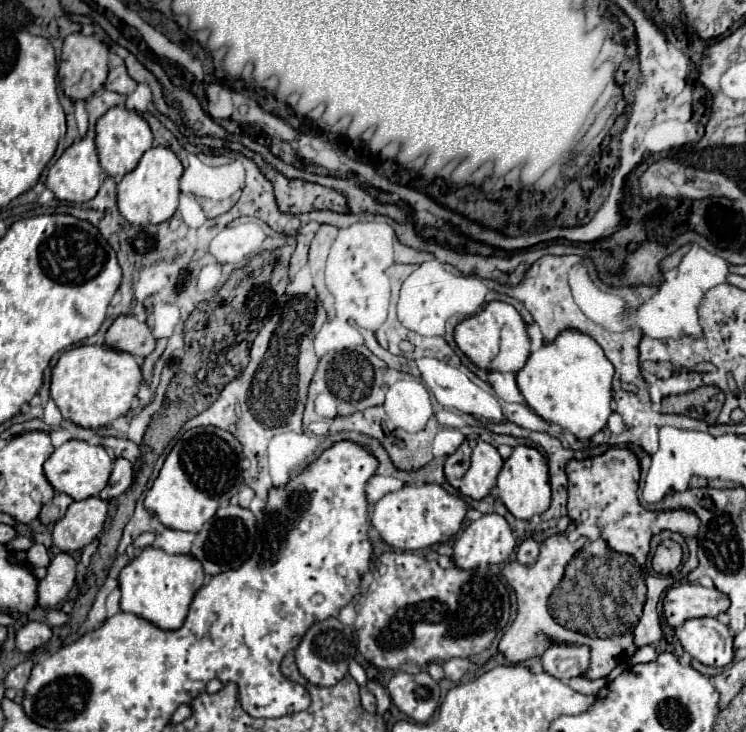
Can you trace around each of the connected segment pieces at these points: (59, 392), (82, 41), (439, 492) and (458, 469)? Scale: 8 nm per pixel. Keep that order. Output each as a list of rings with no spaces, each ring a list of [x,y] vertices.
[[[82,345],[62,353],[52,371],[50,395],[64,419],[70,419],[80,427],[98,429],[110,425],[114,419],[130,411],[140,383],[142,371],[134,355],[100,345]]]
[[[72,33],[64,39],[62,47],[62,61],[58,69],[62,91],[72,101],[88,99],[96,89],[100,89],[108,77],[108,47],[94,37],[84,37],[82,33]]]
[[[428,483],[428,485],[404,485],[400,491],[392,491],[384,495],[372,513],[372,527],[380,533],[380,539],[400,551],[418,551],[434,547],[436,543],[444,543],[454,533],[460,531],[462,521],[466,517],[468,505],[448,493],[444,487]]]
[[[466,441],[446,459],[446,481],[470,499],[484,499],[496,485],[496,477],[502,469],[502,459],[490,443]]]

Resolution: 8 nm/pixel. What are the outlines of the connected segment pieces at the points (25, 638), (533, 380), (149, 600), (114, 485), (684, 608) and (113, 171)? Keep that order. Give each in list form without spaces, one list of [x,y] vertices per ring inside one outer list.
[[[30,621],[28,625],[24,625],[18,633],[16,633],[16,647],[22,653],[30,653],[34,649],[38,649],[40,645],[48,643],[52,637],[52,627],[48,627],[48,623],[38,623],[38,621]]]
[[[562,331],[556,341],[546,343],[528,357],[526,365],[516,373],[516,383],[528,407],[544,421],[558,423],[578,439],[592,439],[606,427],[612,413],[612,377],[614,367],[592,337],[578,331]]]
[[[148,547],[120,573],[120,611],[134,613],[162,631],[182,627],[196,591],[204,585],[204,569],[190,555],[168,555],[162,549]]]
[[[116,459],[116,461],[114,461],[112,475],[110,475],[110,479],[108,479],[108,485],[100,491],[98,497],[104,499],[104,501],[110,501],[110,499],[122,495],[122,493],[130,487],[132,479],[134,479],[132,463],[126,461],[126,459]]]
[[[678,585],[668,589],[664,601],[662,601],[662,613],[666,623],[676,629],[688,619],[694,617],[716,617],[720,613],[726,613],[730,607],[730,601],[724,593],[718,589],[706,589],[702,585]]]
[[[112,107],[96,121],[96,151],[102,169],[110,177],[134,171],[144,151],[148,151],[150,147],[152,147],[152,131],[136,111],[128,111],[126,107]]]

